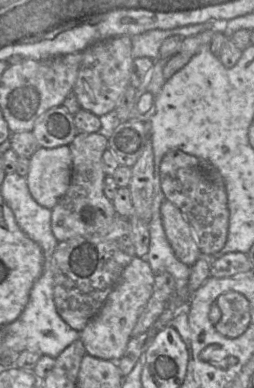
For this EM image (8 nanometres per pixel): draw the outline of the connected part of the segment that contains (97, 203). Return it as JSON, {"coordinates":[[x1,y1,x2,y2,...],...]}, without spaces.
{"coordinates":[[99,132,79,133,68,146,72,156,70,185,51,209,51,229,59,242,106,229,117,216,112,201,104,194,106,174,103,169,102,156,108,149,108,137]]}

